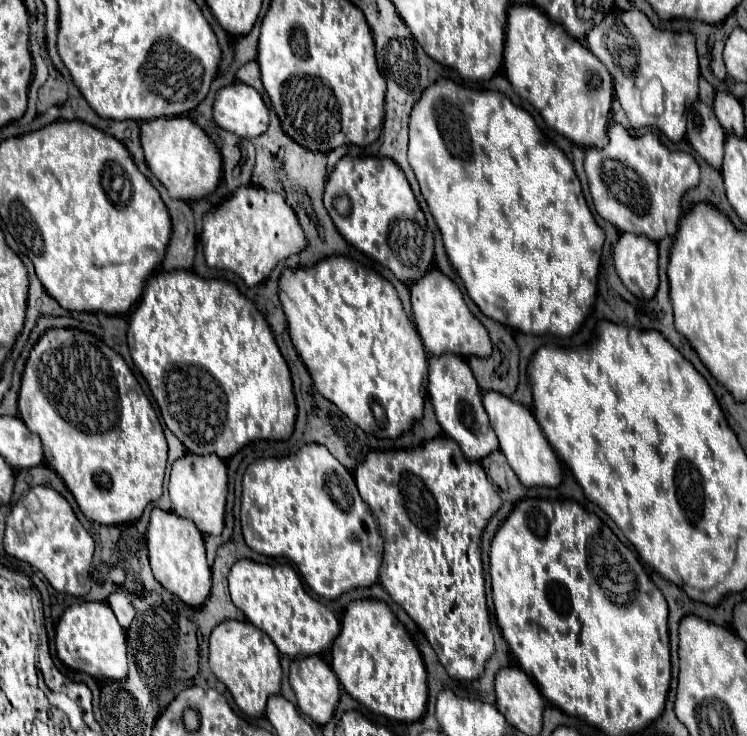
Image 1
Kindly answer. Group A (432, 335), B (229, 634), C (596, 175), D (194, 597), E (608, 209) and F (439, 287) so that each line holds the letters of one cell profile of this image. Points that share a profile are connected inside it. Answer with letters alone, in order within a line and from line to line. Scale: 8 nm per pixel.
A F
B
C E
D

